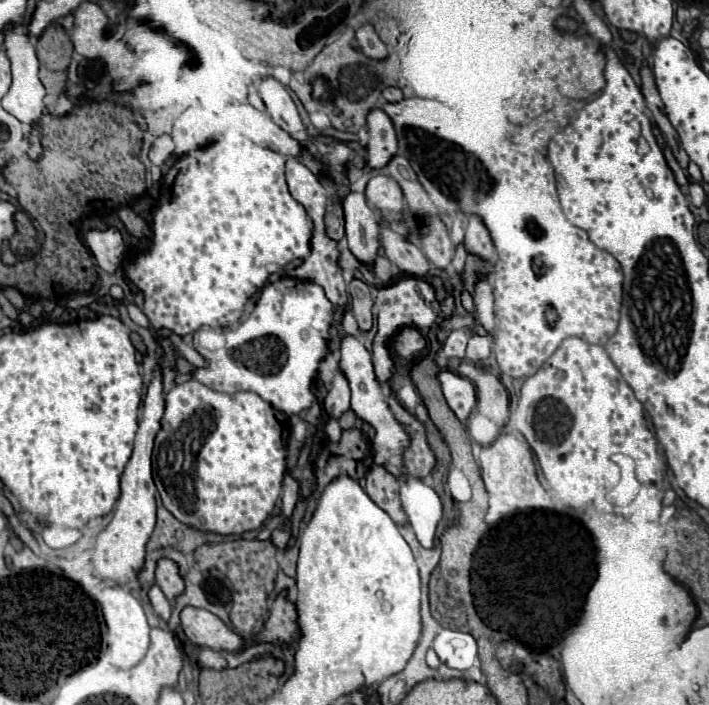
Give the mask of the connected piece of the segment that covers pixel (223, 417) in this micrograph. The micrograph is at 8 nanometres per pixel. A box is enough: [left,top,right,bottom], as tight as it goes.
[153,380,289,536]

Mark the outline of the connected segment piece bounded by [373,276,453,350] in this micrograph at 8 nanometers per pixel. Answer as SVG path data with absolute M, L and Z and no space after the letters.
M401 278L399 282L387 286L387 288L381 288L377 292L377 324L379 324L379 330L377 330L377 336L375 336L375 342L373 342L373 350L389 350L391 348L391 340L395 338L397 330L401 326L411 326L411 324L417 324L417 326L433 326L439 316L451 316L453 312L453 298L447 298L445 302L437 302L435 298L435 290L425 282L425 280L419 280L419 278Z

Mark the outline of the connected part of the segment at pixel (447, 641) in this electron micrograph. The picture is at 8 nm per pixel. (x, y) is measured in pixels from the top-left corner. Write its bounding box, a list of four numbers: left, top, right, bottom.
[433,628,477,670]

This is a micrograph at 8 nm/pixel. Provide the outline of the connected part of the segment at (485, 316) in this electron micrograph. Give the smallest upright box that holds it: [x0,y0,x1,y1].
[473,278,495,334]

